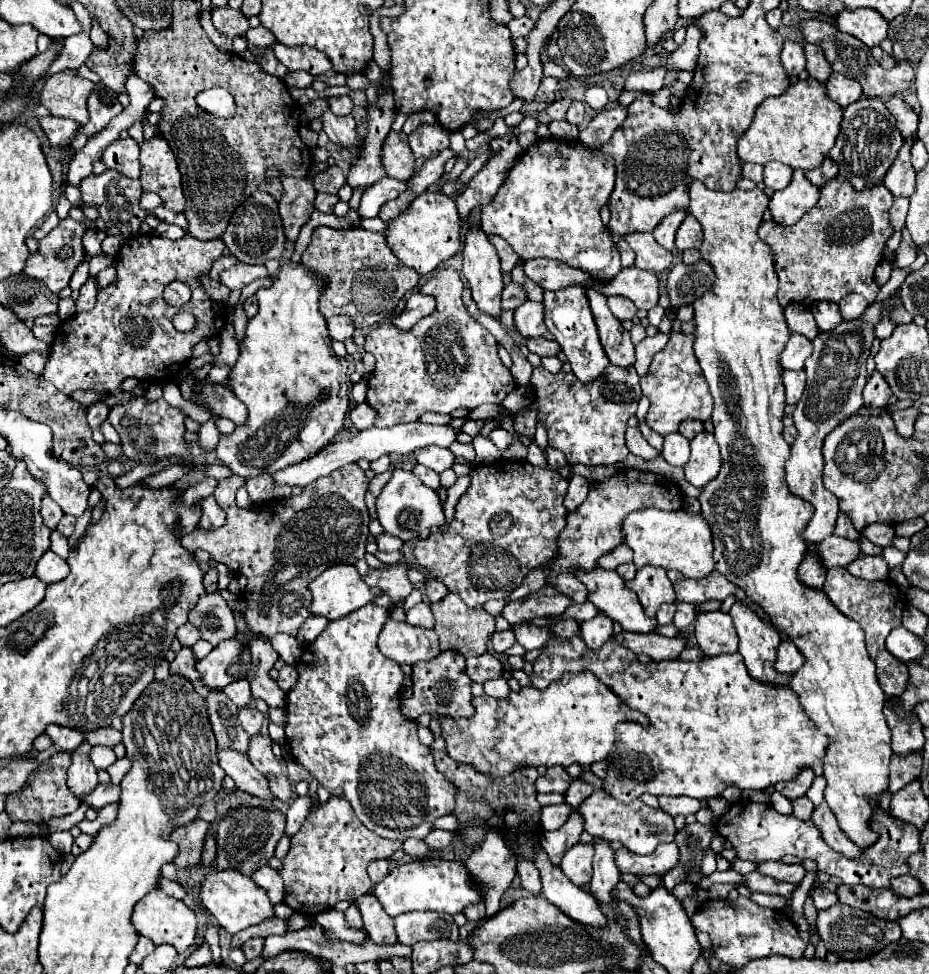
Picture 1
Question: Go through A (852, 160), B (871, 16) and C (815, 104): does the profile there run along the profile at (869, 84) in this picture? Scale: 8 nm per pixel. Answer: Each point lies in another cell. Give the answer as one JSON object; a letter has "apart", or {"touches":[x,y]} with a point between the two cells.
{"A":{"touches":[874,97]},"B":{"touches":[852,35]},"C":"apart"}

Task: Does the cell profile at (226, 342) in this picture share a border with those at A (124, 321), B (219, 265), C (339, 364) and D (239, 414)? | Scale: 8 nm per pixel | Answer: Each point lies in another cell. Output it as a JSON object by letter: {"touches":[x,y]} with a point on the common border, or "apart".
{"A":{"touches":[222,328]},"B":"apart","C":{"touches":[235,362]},"D":{"touches":[216,381]}}

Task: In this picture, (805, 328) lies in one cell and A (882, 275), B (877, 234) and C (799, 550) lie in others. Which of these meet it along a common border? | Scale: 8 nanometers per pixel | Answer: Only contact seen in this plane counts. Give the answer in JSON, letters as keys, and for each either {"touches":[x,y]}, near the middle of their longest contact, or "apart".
{"A":"apart","B":{"touches":[796,302]},"C":{"touches":[786,321]}}

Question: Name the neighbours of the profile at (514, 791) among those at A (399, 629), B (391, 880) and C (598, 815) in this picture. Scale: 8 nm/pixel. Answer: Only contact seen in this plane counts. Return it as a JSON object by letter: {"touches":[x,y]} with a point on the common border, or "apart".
{"A":"apart","B":"apart","C":"apart"}

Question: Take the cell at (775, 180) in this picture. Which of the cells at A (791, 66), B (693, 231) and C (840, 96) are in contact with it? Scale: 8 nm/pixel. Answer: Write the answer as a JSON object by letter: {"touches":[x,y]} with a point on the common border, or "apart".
{"A":"apart","B":"apart","C":"apart"}

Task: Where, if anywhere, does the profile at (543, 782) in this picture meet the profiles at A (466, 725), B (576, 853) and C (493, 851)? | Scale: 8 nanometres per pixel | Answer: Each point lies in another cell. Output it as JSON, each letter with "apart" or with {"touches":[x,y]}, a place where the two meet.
{"A":{"touches":[557,764]},"B":"apart","C":"apart"}

